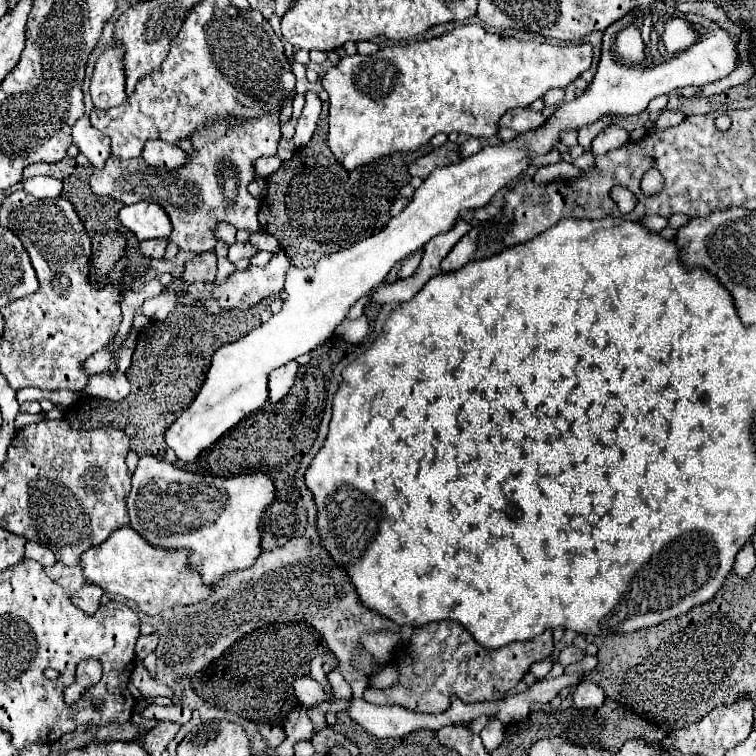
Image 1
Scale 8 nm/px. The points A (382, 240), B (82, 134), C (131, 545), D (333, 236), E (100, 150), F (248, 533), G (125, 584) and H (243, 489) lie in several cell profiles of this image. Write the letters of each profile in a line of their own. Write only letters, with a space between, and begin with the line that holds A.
A
B E
C G
D
F H

